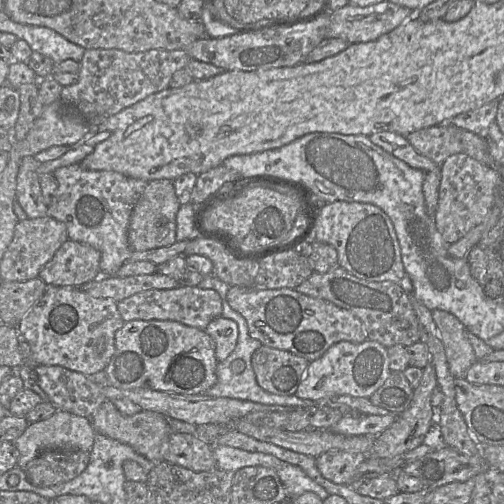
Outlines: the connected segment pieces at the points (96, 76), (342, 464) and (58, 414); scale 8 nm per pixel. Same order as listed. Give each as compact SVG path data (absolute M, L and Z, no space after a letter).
M86 49L80 62L79 80L63 87L60 100L75 108L93 128L124 108L168 88L174 72L186 67L190 59L191 56L183 49L151 49L145 52Z
M330 450L316 457L316 465L322 476L335 484L351 484L357 469L367 454L343 450Z
M57 410L51 417L30 423L25 431L15 441L18 451L17 466L25 469L26 466L43 451L49 450L82 450L91 451L94 444L95 430L91 422L82 416Z

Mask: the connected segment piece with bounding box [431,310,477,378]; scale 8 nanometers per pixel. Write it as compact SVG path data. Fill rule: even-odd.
M433 310L431 313L445 350L450 373L455 378L464 378L471 365L477 361L467 338L468 331L449 312Z

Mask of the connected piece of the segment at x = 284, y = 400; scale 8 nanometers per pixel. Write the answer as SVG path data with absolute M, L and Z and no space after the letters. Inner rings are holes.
M213 274L204 276L203 280L199 283L198 286L203 289L213 289L218 292L222 300L222 317L232 319L238 325L238 340L236 343L236 347L225 360L218 362L216 367L217 381L206 391L206 395L213 397L234 398L266 405L280 405L290 408L304 408L306 410L311 410L311 413L314 409L323 405L323 402L315 402L309 399L302 399L295 394L282 396L272 394L263 390L257 383L256 376L252 368L252 355L255 350L261 347L262 343L259 340L254 339L250 336L245 318L234 309L232 309L231 306L228 304L227 291L230 286L219 278L215 277Z

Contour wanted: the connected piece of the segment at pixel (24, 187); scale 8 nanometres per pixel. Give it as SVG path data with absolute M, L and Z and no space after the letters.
M34 156L25 157L17 175L16 198L31 219L49 215L42 195L39 164Z

